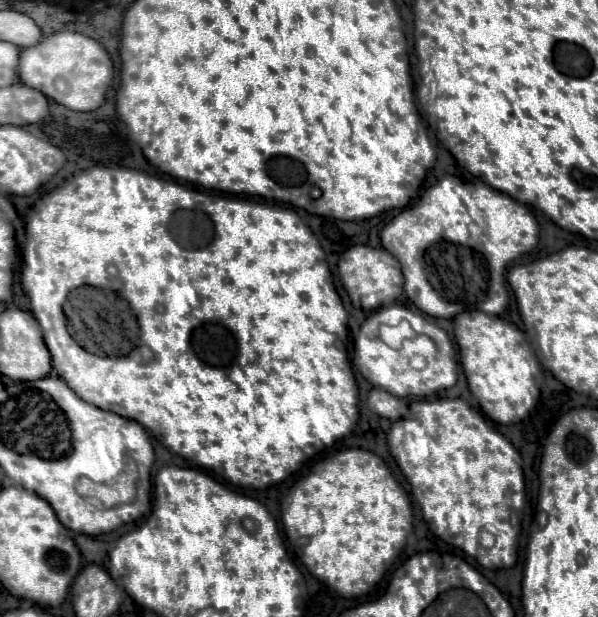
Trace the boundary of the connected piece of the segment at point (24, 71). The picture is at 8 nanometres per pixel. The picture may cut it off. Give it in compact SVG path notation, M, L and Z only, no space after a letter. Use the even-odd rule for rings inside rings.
M58 31L44 37L38 45L22 49L18 63L20 81L72 111L94 111L104 103L112 83L112 59L108 51L92 37L74 31ZM110 63L110 73L108 73Z

